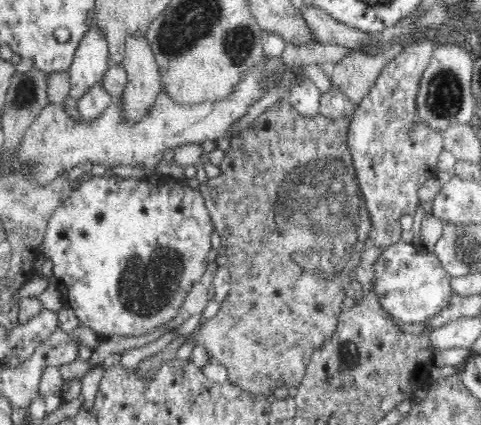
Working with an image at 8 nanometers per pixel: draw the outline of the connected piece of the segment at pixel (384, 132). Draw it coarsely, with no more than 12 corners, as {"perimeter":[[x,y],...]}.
{"perimeter":[[416,40],[355,107],[347,143],[370,242],[400,241],[440,133],[415,117],[435,48]]}

